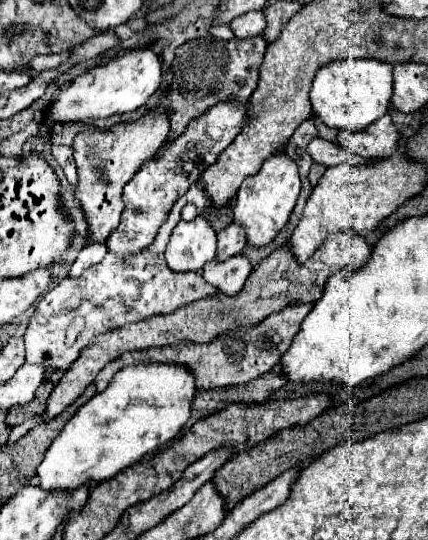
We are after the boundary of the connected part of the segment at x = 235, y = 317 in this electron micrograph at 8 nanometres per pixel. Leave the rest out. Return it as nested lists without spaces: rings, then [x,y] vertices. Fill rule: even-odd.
[[[336,233],[336,235],[326,237],[324,245],[308,259],[306,265],[298,265],[296,259],[292,257],[290,249],[284,245],[284,247],[276,249],[272,255],[268,255],[250,273],[244,289],[236,297],[226,297],[226,295],[218,293],[216,297],[208,297],[208,299],[184,305],[184,307],[176,309],[174,313],[154,315],[154,317],[138,321],[134,325],[112,329],[110,333],[102,333],[102,335],[94,337],[94,341],[90,341],[90,345],[86,345],[86,349],[82,349],[82,353],[74,361],[74,365],[70,365],[70,369],[64,373],[60,383],[50,393],[48,403],[46,403],[46,421],[54,419],[68,405],[72,405],[84,393],[84,389],[94,381],[98,371],[106,363],[118,359],[122,353],[142,351],[142,349],[150,349],[150,347],[178,345],[182,341],[206,343],[206,341],[212,341],[214,337],[218,337],[220,333],[226,333],[230,329],[238,329],[242,325],[258,325],[270,313],[282,311],[284,305],[316,303],[322,297],[324,285],[330,279],[330,275],[334,275],[346,267],[352,267],[354,271],[362,269],[362,265],[366,265],[366,261],[370,259],[370,253],[372,253],[372,247],[364,241],[364,237],[350,237],[348,233]]]

